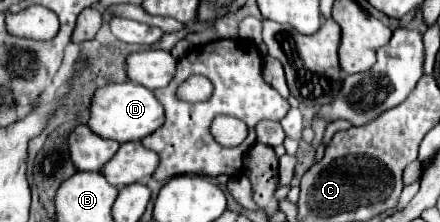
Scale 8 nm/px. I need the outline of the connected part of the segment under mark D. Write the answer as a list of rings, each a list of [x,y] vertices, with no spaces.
[[[125,82],[117,86],[105,86],[105,90],[97,90],[97,98],[91,100],[91,116],[87,124],[101,138],[111,138],[123,144],[129,140],[143,140],[145,136],[161,128],[163,122],[165,110],[155,94],[135,82]]]

